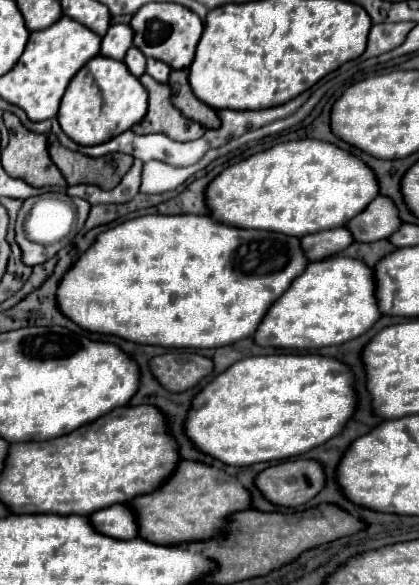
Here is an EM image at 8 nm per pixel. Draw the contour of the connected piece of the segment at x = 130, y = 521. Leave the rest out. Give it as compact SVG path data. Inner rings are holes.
M109 506L105 510L97 510L91 516L91 524L105 536L129 540L137 536L137 514L133 514L131 506Z

